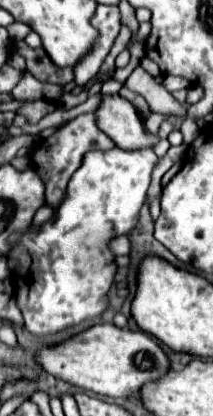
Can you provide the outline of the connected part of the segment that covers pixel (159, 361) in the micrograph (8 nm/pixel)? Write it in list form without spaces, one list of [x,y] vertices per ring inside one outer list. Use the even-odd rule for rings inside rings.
[[[100,323],[84,333],[64,341],[58,347],[42,347],[38,363],[54,377],[78,385],[86,391],[94,391],[106,397],[126,397],[140,399],[140,391],[146,383],[162,379],[170,371],[170,359],[158,345],[158,341],[144,333],[132,329],[118,329],[112,323]]]

